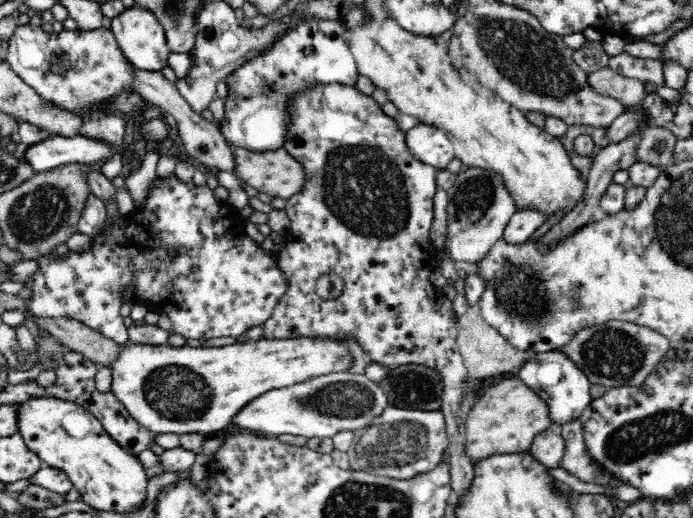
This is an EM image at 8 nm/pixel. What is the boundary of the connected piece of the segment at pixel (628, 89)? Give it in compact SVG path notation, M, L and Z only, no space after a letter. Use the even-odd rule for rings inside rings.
M608 66L588 73L587 79L596 92L619 100L626 108L639 106L646 95L642 81L622 76Z

